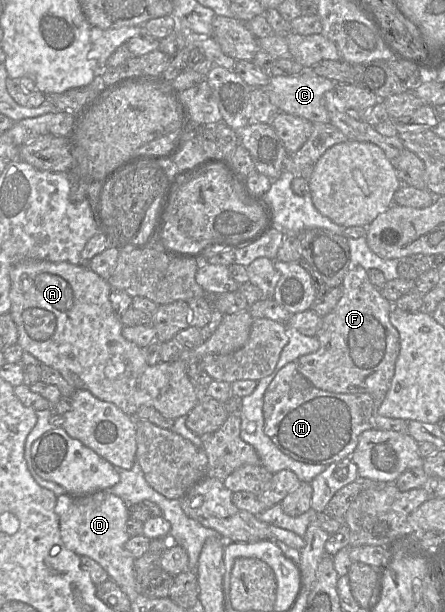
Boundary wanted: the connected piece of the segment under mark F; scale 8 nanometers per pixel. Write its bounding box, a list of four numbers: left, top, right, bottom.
[296,266,408,433]

